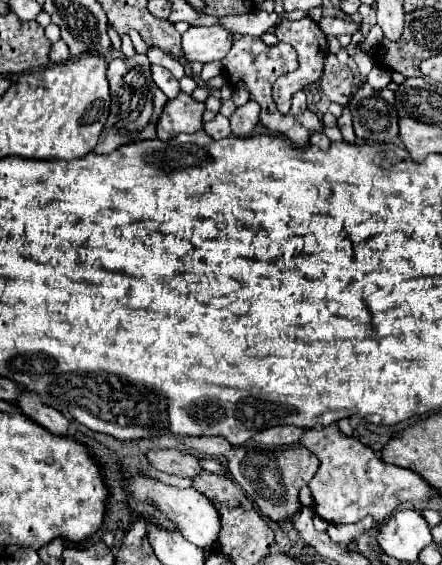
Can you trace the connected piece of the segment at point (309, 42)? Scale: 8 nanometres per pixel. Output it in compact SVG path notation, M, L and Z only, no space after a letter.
M302 18L302 20L296 20L296 22L280 22L276 26L276 36L280 42L288 42L296 52L298 52L298 62L300 62L300 68L278 78L274 82L274 102L278 106L278 110L282 114L287 114L291 108L291 99L294 92L302 90L304 86L308 84L314 84L320 80L322 76L322 70L324 70L324 58L328 56L328 44L326 44L326 36L324 32L318 28L318 24L312 20L312 18Z

